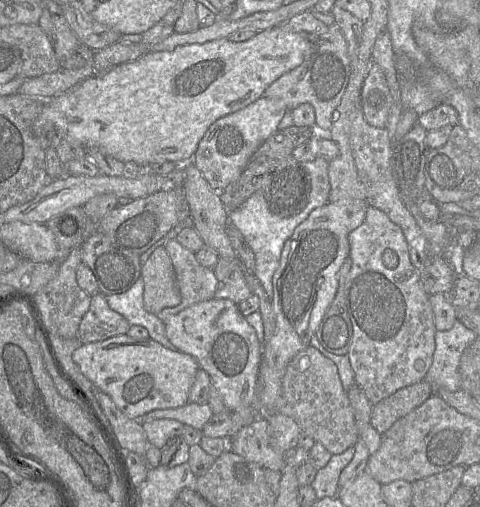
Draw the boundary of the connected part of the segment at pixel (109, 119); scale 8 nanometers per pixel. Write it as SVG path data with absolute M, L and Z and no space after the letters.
M278 25L257 32L242 42L220 38L146 53L136 60L89 77L49 100L43 100L41 116L52 125L58 137L72 138L84 147L96 147L123 163L192 162L208 128L219 118L255 102L279 77L300 66L310 54L310 43L299 34Z

